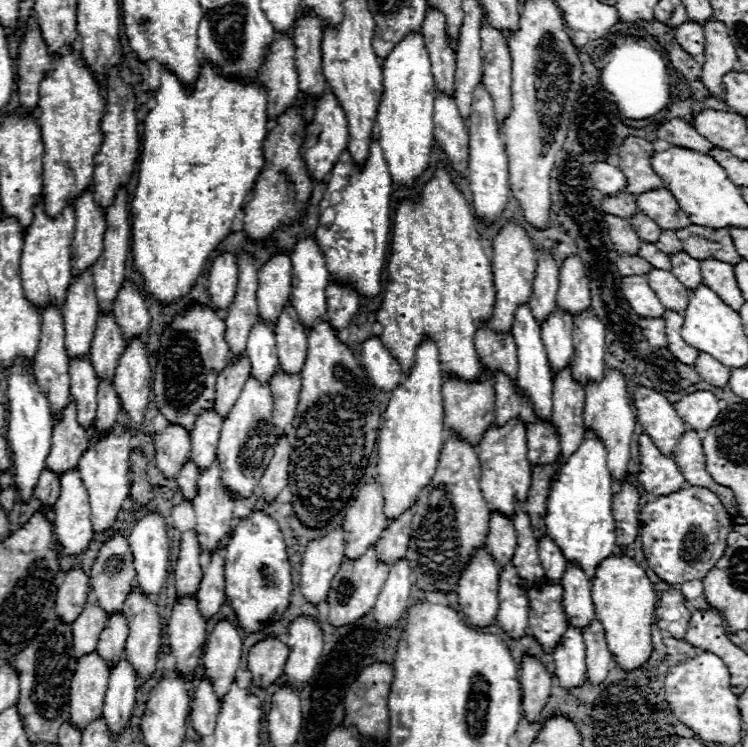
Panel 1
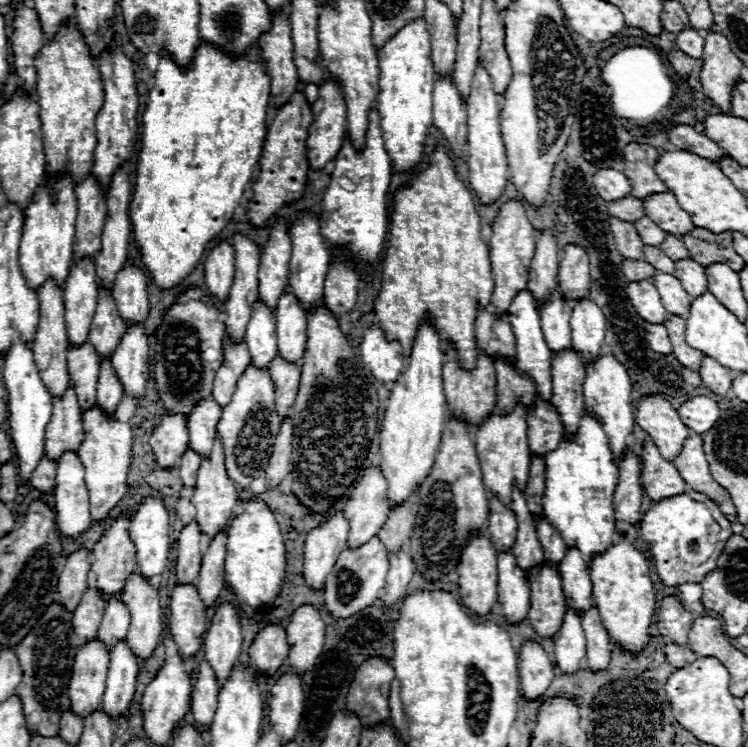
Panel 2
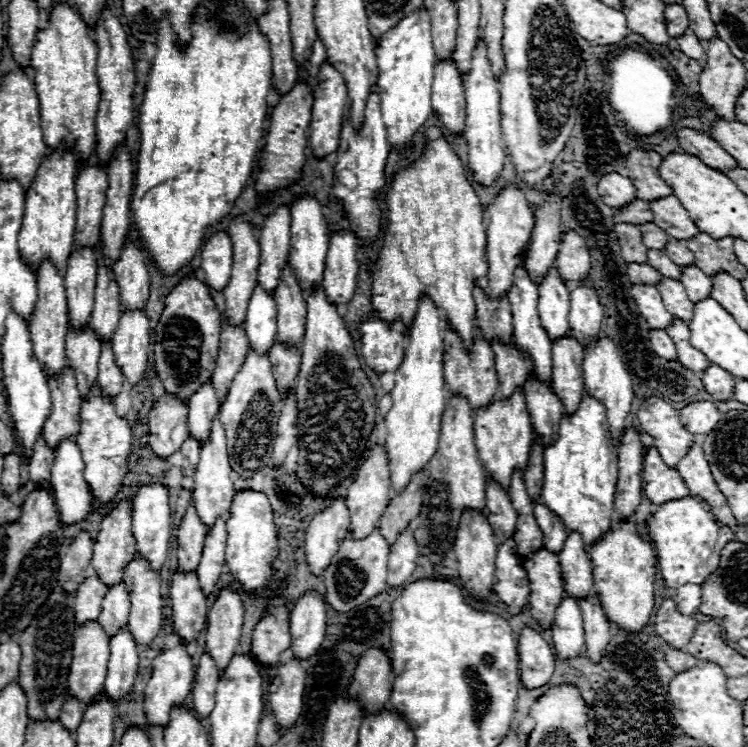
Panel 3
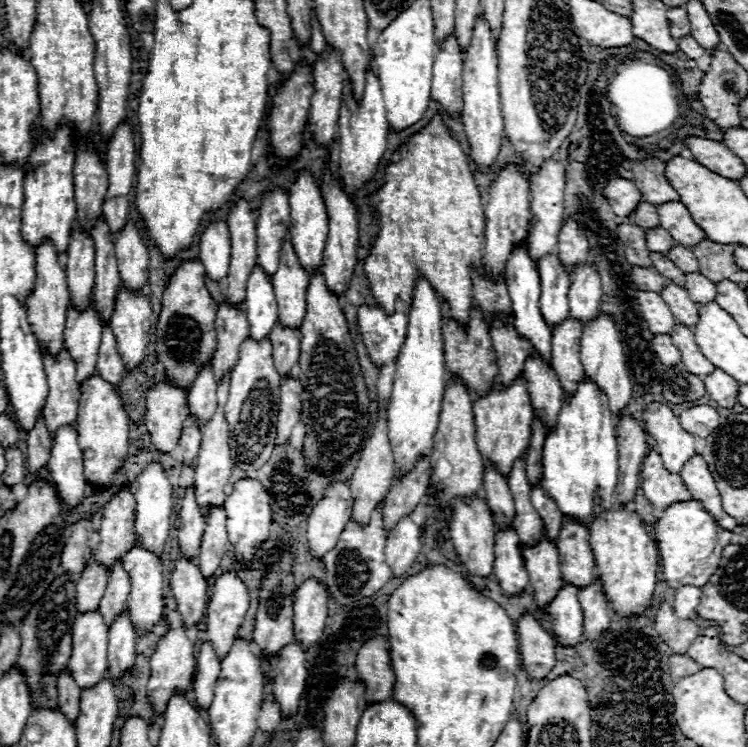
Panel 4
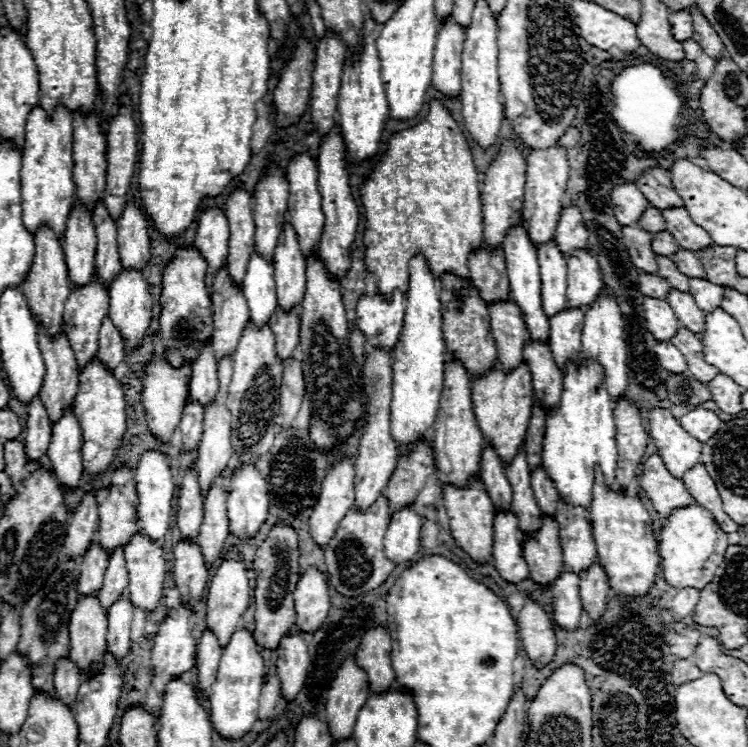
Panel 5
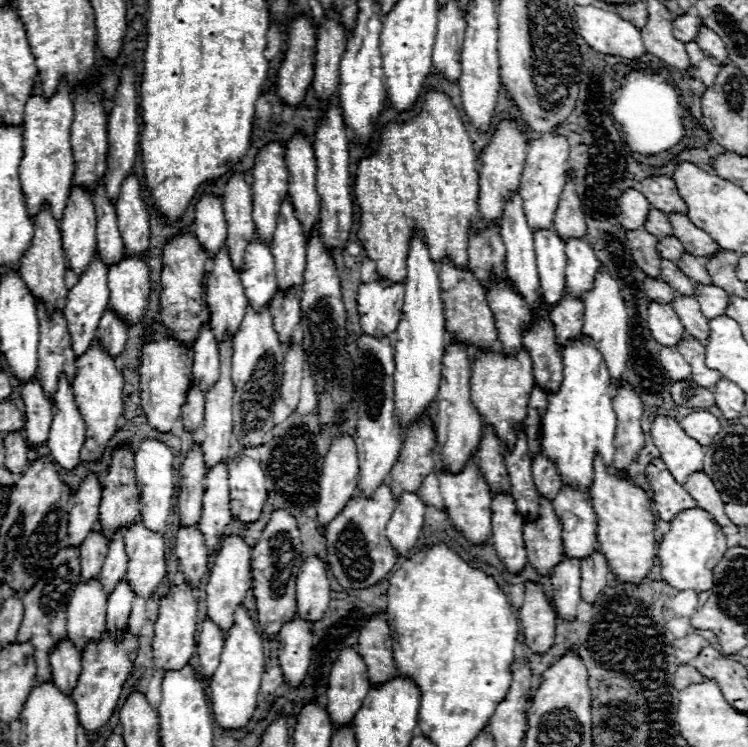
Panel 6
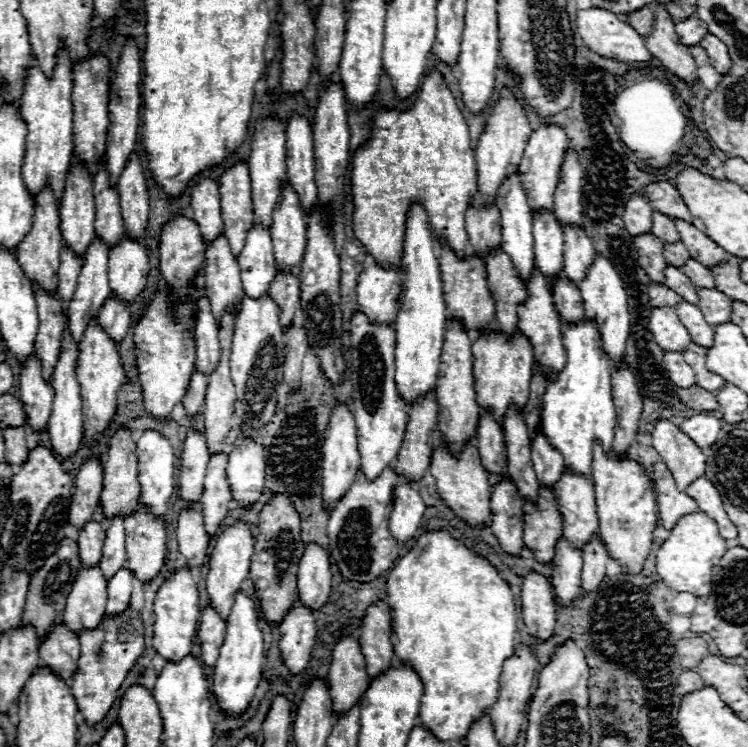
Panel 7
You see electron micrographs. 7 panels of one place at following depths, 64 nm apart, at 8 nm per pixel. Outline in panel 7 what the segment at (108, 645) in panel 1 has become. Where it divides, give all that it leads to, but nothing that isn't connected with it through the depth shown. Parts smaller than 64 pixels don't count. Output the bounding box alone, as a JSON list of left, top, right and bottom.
[100,518,126,582]

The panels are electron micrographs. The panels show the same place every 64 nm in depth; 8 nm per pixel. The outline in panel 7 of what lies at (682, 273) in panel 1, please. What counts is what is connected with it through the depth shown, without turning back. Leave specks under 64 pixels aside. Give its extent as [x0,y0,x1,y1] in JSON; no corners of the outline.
[698,288,732,326]

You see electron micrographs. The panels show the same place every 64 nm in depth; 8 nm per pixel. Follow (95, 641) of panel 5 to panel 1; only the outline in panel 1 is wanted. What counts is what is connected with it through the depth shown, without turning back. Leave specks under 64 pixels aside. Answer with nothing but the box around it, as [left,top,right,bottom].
[70,652,108,730]

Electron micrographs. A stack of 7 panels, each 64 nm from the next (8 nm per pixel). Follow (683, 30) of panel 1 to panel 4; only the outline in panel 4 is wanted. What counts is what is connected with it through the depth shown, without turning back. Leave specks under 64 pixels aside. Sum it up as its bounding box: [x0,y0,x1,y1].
[678,36,704,60]

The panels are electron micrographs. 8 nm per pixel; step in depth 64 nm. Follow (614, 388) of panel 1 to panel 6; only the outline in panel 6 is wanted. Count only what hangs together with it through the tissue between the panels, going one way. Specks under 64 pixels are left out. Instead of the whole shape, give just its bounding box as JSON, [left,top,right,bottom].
[584,268,628,386]

